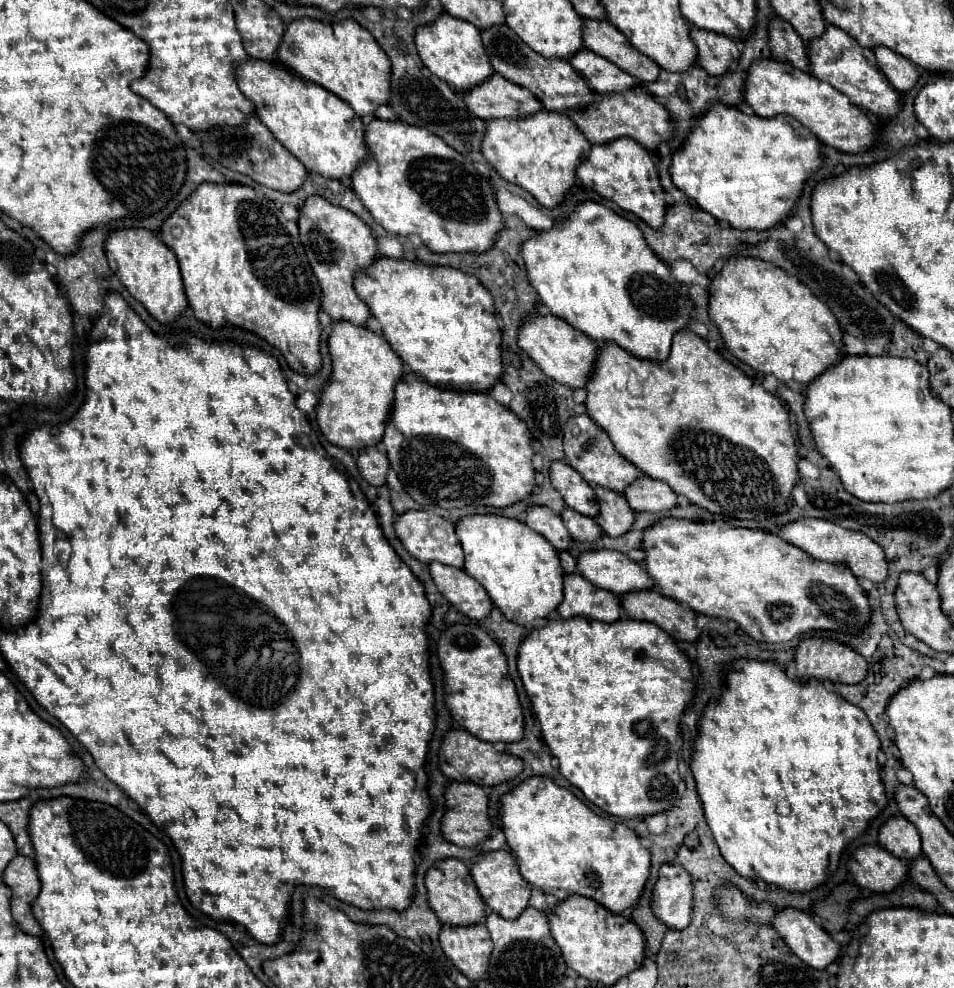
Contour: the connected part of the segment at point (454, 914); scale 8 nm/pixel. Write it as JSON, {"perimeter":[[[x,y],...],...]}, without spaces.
{"perimeter":[[[446,858],[446,860],[436,860],[432,864],[432,868],[428,868],[426,876],[424,876],[424,886],[428,892],[428,906],[430,910],[440,918],[442,924],[476,924],[480,920],[484,920],[486,914],[486,906],[470,878],[468,866],[462,860],[456,858]]]}

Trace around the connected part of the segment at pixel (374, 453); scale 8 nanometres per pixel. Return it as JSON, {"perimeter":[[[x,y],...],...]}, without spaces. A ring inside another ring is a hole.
{"perimeter":[[[368,446],[364,448],[364,452],[358,454],[356,458],[356,466],[360,476],[372,484],[372,486],[382,486],[386,484],[386,470],[388,470],[388,458],[384,458],[382,448],[378,450],[378,446]]]}

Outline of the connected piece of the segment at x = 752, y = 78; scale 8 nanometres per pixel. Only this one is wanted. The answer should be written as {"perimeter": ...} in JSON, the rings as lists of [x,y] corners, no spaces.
{"perimeter":[[[760,58],[750,64],[744,82],[744,102],[764,118],[776,114],[788,114],[796,118],[822,144],[842,152],[862,152],[874,144],[876,126],[866,114],[850,104],[844,94],[840,94],[830,84],[820,82],[794,66],[776,62],[772,58]]]}

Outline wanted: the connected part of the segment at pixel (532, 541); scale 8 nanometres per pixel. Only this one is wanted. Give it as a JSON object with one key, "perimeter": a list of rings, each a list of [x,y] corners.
{"perimeter":[[[472,514],[456,522],[456,534],[464,550],[464,572],[484,586],[508,620],[524,626],[536,618],[546,618],[562,602],[564,572],[558,552],[524,522],[498,514]]]}

